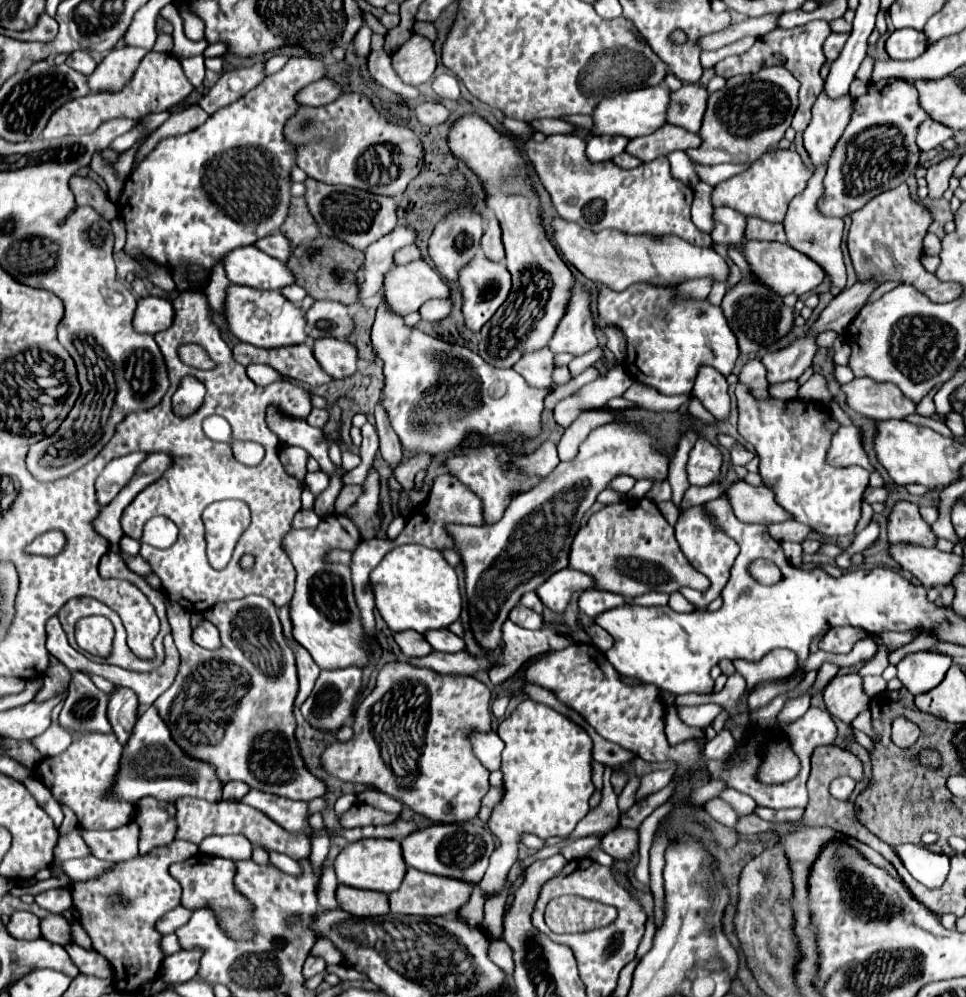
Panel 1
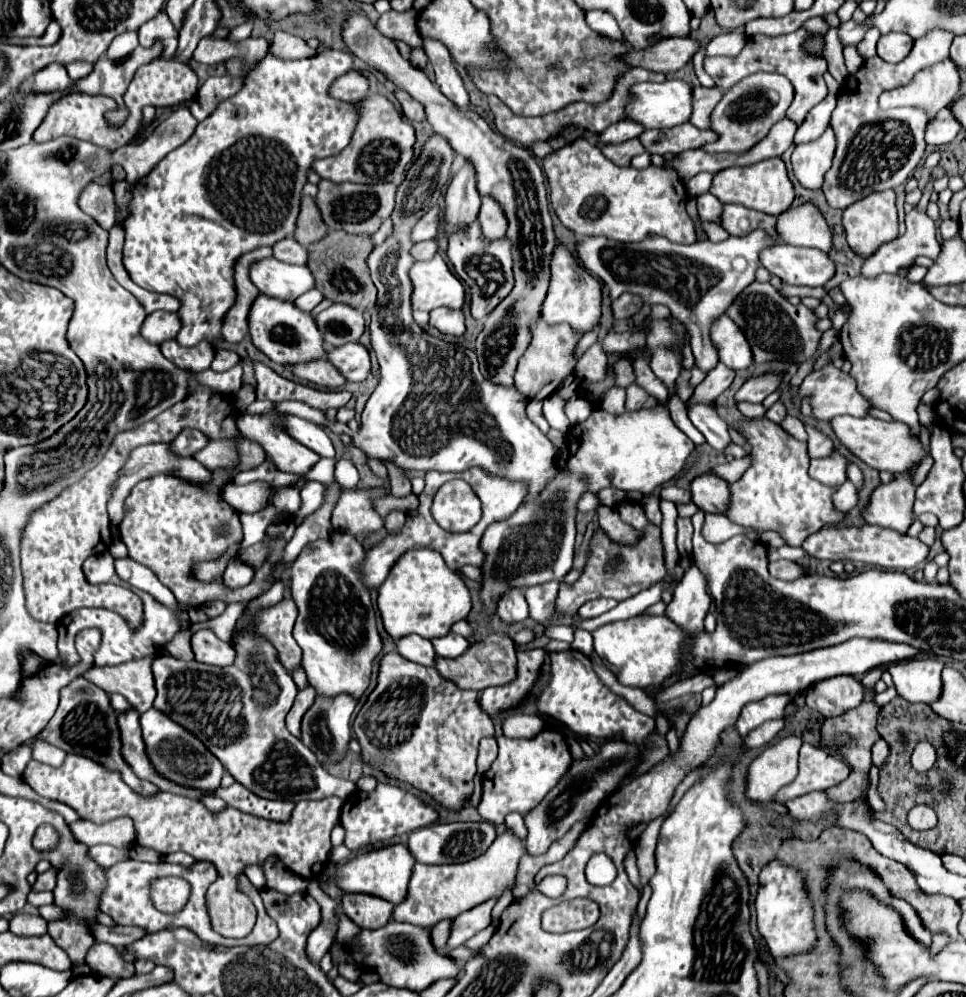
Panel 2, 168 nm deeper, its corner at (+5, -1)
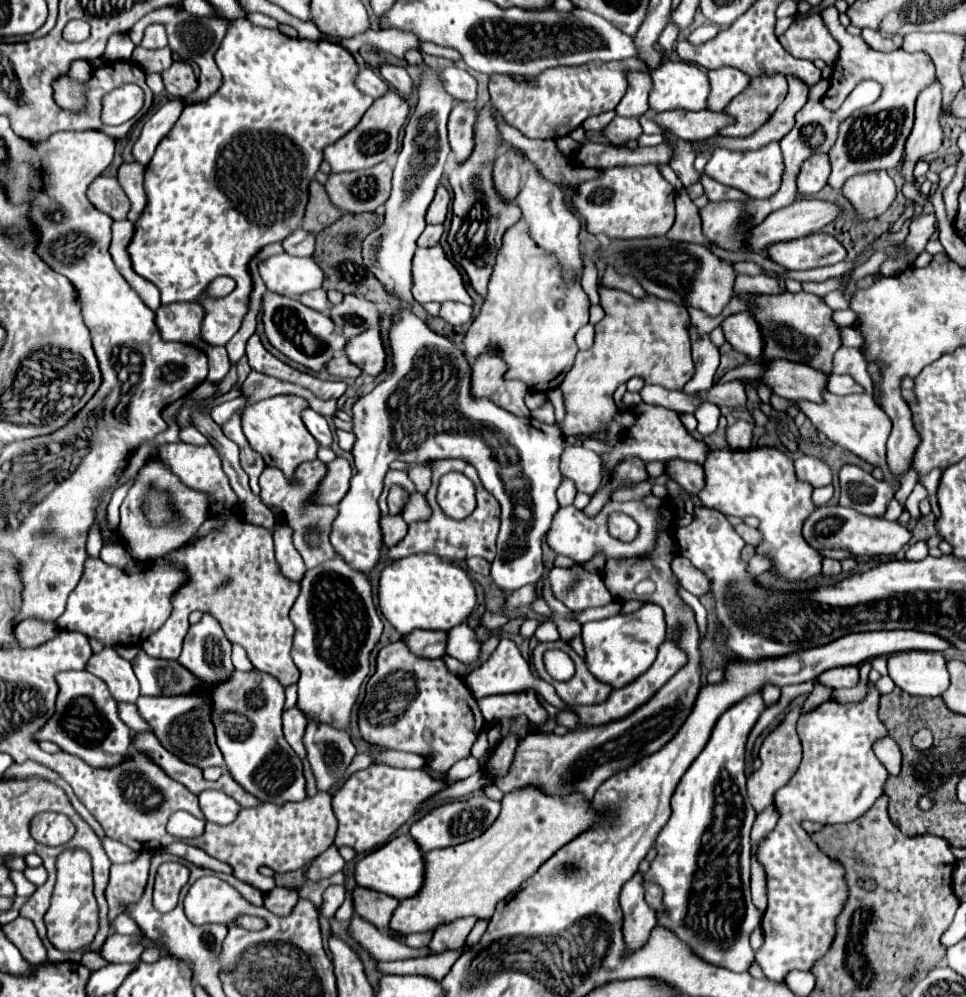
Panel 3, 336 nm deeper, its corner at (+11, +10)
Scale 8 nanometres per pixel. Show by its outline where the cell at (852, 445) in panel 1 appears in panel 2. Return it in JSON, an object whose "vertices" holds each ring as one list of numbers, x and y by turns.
{"vertices":[[833,448,833,452,829,456,811,460,809,476,827,486,841,486,847,480,847,476,845,476,847,464,849,464,849,458,845,458,843,454,839,454,839,450]]}

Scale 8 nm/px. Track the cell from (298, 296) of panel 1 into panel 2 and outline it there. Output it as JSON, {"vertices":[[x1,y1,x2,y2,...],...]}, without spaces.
{"vertices":[[313,288,311,292,305,292,303,296,299,296,299,298,295,300,295,304,297,304,303,312,311,312,313,306,317,306,321,300,323,300,323,294]]}

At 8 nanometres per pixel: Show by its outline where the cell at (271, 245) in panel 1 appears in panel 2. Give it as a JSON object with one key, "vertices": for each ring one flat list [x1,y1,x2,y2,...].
{"vertices":[[283,238,279,244,273,246,273,256,287,264,305,264,307,262,307,250,305,246,297,244,295,238]]}

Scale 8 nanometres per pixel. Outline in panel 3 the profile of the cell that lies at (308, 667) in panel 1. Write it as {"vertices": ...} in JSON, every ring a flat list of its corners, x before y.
{"vertices":[[293,707,293,709,289,709,289,711,283,713,285,739,289,741,289,745,297,753,297,757,303,757,303,759,305,759,305,745,303,745,305,727,307,727,307,719,299,713,297,707]]}

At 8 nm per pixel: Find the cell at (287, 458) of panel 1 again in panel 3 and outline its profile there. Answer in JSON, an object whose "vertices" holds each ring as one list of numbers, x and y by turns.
{"vertices":[[277,395,277,397,263,399,243,411,243,433,249,445,263,457,265,465,279,467,287,477,293,473,293,469,299,463,317,459,319,443,309,435,309,431,305,429,305,423,301,421,301,411,305,407,309,405,301,397]]}

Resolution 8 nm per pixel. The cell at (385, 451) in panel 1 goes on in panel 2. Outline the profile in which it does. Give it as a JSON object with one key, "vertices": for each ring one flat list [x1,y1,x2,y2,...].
{"vertices":[[383,462,389,470,389,486,391,486,391,494,393,496,407,496,411,494,411,482,407,478,407,474,403,472,403,468,395,468,393,464]]}

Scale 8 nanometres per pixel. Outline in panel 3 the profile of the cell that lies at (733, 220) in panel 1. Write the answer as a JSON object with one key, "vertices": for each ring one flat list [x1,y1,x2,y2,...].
{"vertices":[[665,133,665,141,667,141,669,145,673,145,673,161,671,161,669,165,671,165,671,169,677,173,677,177,681,179,681,183,683,183,685,187,689,187,691,183,699,181,701,175,699,175,699,173,695,171,695,167,693,167,693,161,695,161,695,157,697,157,693,145,687,143,687,141,681,141,679,137,673,137,671,133]]}

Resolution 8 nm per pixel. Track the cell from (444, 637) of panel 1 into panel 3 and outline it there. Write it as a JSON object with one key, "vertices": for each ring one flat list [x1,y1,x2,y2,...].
{"vertices":[[457,625,449,631,449,643,447,643,447,655,459,659,461,663,475,663,481,653,481,641,477,639,475,631,471,627]]}

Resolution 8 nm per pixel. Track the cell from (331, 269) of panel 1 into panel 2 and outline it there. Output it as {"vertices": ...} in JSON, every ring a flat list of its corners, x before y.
{"vertices":[[329,232,323,240,311,244,307,248,307,252,309,252,307,266,311,268,311,272,315,276,315,286,323,292,325,298,329,298,331,302,349,304,359,312,365,312,375,304,377,288,373,286,369,268,367,268,367,256,371,252,369,236,353,236,347,232]]}

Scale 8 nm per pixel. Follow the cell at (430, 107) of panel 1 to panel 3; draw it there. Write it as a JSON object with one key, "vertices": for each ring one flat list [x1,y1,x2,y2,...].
{"vertices":[[381,63,379,67,381,77,397,89,403,97,409,97,413,93,413,79,409,77,407,69,403,65,393,65,393,63]]}

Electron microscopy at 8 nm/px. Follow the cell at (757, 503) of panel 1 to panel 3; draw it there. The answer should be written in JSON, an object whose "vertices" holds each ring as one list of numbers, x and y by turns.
{"vertices":[[671,459,665,463,665,473,675,479,683,489,689,493,699,493,705,485,703,479,703,467,693,463,693,461,683,461,683,459]]}

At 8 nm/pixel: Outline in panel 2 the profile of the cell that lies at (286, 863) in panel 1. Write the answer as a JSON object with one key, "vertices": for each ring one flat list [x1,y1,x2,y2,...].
{"vertices":[[315,878,307,880,307,892,319,902,321,906,321,924,309,934,307,940,307,956,311,956,311,960,315,960,315,964,321,962,321,958,327,954,331,942,333,942,333,934,337,930,337,918,335,918,335,910,339,908,317,884]]}

